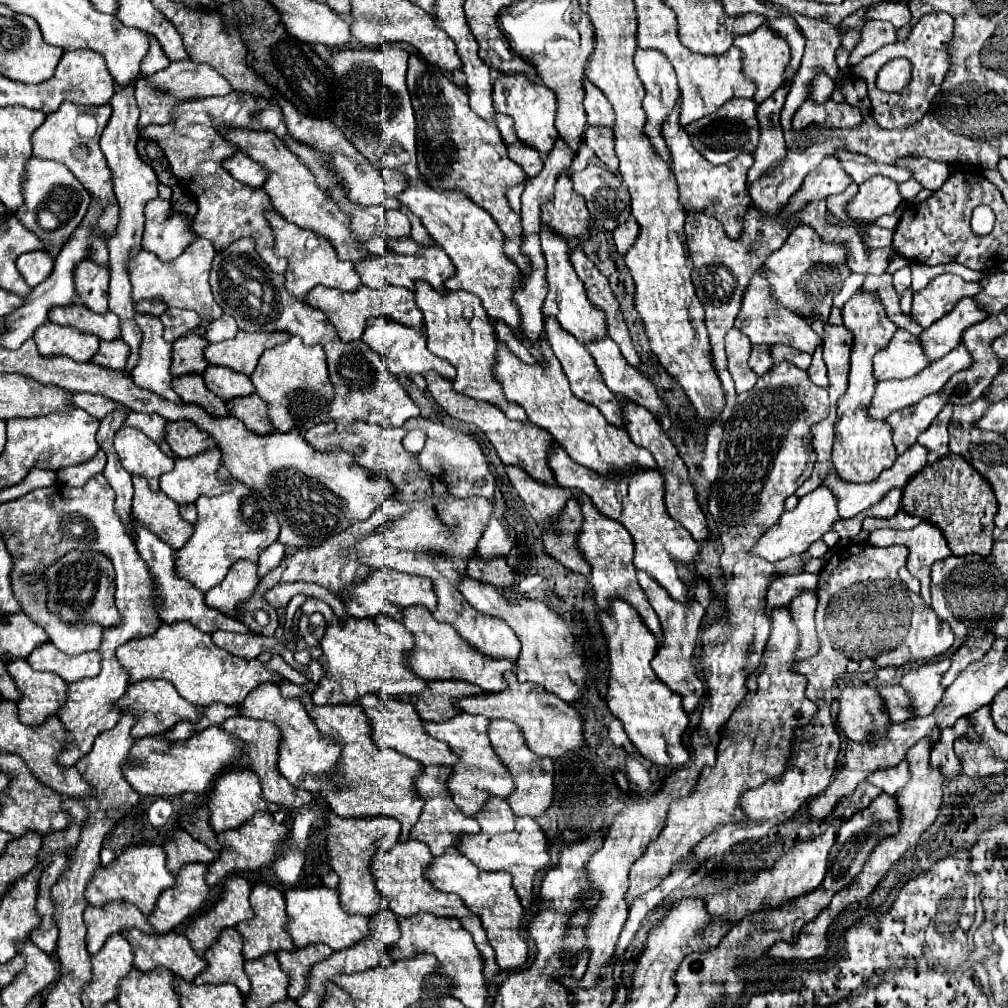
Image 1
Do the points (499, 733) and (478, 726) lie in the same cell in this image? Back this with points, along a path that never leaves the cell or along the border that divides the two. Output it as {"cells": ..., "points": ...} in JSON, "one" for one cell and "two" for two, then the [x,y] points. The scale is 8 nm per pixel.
{"cells":"two","points":[[491,720],[488,727],[490,743],[501,759],[501,762],[504,762],[504,765],[509,769],[509,774],[513,775],[516,785]]}

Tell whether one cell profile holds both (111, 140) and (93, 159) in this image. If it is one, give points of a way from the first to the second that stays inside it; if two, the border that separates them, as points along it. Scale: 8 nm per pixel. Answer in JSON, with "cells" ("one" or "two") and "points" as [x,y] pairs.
{"cells":"two","points":[[105,238],[115,233],[115,228],[119,221],[119,205],[113,190],[112,174],[100,147],[101,136],[112,114],[110,104]]}

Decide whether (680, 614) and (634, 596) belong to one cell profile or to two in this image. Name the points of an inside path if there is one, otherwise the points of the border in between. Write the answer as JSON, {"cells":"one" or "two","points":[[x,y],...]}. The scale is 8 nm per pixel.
{"cells":"two","points":[[637,570],[638,583],[644,590],[662,626],[663,641],[660,643]]}

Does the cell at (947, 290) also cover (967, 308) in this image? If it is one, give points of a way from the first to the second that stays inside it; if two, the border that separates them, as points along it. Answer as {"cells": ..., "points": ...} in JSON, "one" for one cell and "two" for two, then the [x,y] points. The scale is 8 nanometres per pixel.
{"cells":"two","points":[[923,330],[929,329],[938,319],[947,315],[954,309],[956,303],[959,303],[962,299],[975,298]]}

